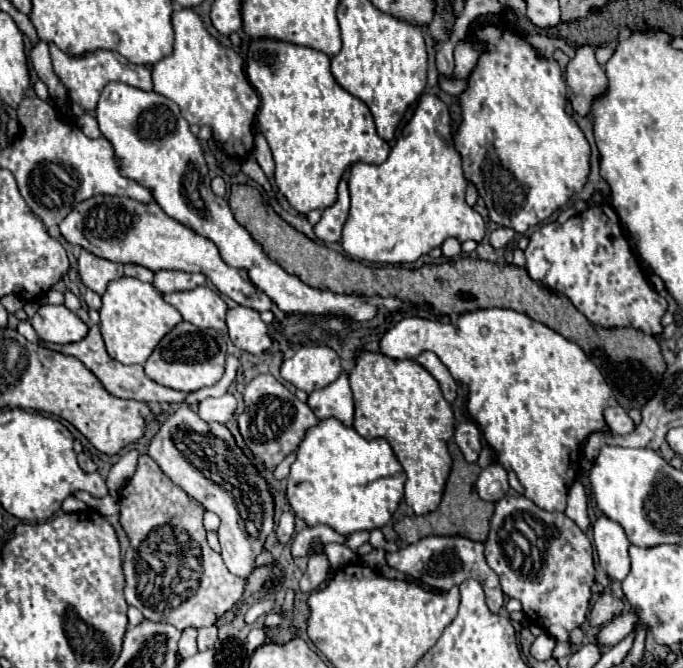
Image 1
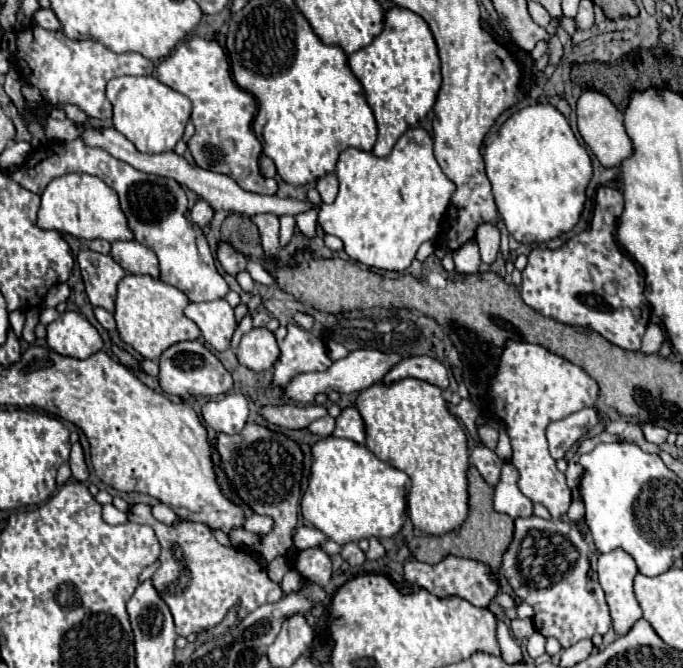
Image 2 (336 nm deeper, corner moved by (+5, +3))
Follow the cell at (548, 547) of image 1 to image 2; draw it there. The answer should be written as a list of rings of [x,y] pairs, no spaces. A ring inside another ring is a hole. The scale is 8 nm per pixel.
[[[514,519],[514,537],[502,557],[500,575],[508,579],[514,595],[534,609],[534,627],[544,637],[556,637],[564,649],[580,639],[606,635],[610,611],[604,591],[588,577],[590,547],[578,527],[562,519]]]

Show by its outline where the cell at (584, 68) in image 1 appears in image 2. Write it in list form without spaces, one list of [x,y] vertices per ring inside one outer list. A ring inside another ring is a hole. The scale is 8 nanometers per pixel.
[[[584,89],[576,103],[576,109],[578,109],[578,133],[582,135],[590,151],[600,159],[602,165],[614,167],[620,165],[622,159],[632,155],[632,141],[624,129],[622,111],[618,111],[618,107],[614,107],[614,103],[606,99],[606,95],[594,89]]]

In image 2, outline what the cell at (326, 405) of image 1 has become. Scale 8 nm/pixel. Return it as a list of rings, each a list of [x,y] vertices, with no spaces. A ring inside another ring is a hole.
[[[344,407],[342,413],[336,417],[336,429],[332,435],[364,445],[366,433],[364,433],[364,423],[360,413],[354,407]]]

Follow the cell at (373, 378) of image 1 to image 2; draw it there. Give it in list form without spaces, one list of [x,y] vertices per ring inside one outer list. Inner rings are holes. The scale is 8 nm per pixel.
[[[404,379],[388,385],[380,381],[358,395],[356,409],[366,425],[366,447],[378,459],[404,471],[412,481],[408,493],[408,511],[412,525],[428,535],[442,535],[460,527],[468,515],[468,439],[458,419],[448,411],[442,389],[420,379]]]

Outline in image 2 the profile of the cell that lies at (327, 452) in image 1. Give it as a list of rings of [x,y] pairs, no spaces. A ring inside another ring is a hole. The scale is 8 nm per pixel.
[[[326,437],[312,445],[308,489],[302,495],[302,515],[332,541],[346,545],[362,537],[392,537],[404,525],[408,475],[380,461],[366,447],[338,437]]]

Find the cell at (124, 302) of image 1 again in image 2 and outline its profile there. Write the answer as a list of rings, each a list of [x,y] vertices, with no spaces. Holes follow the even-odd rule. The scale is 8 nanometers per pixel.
[[[126,275],[118,283],[116,293],[116,331],[120,339],[130,345],[140,357],[158,359],[170,345],[200,337],[200,329],[196,327],[196,323],[182,313],[188,303],[190,301],[182,291],[162,283],[160,279],[152,279],[148,275]]]

